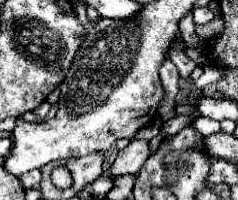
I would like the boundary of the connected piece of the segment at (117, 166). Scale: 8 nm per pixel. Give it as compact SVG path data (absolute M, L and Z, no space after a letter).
M134 139L126 149L118 151L118 157L110 167L110 179L126 175L126 173L138 173L144 161L148 159L148 155L150 155L148 143Z

